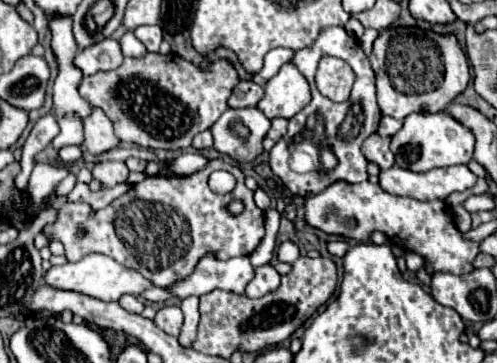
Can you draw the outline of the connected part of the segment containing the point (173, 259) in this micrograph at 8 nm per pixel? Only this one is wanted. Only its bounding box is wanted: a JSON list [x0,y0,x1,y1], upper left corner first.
[42,160,264,288]

